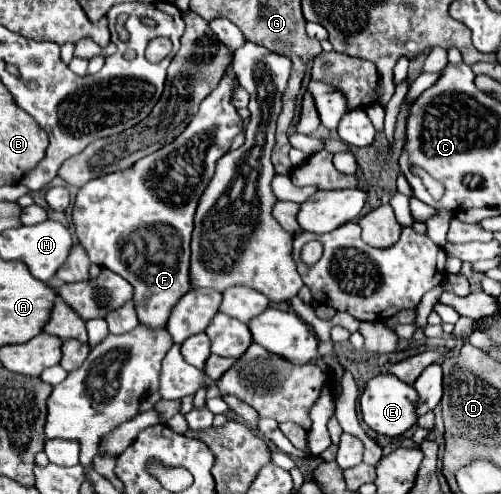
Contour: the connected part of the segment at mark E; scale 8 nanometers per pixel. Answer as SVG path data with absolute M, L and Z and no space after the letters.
M379 374L379 376L371 378L363 388L359 404L361 404L363 422L371 430L385 434L385 436L401 436L405 430L409 430L417 422L417 416L415 416L417 392L413 386L401 382L393 374Z

